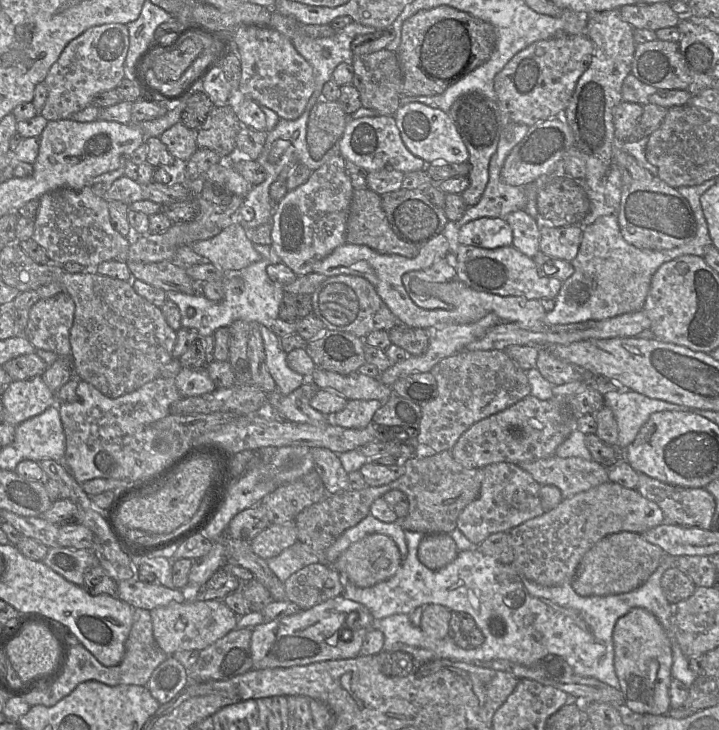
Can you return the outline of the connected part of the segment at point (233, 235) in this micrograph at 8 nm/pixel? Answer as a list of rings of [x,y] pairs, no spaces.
[[[231,222],[212,238],[193,243],[191,248],[223,271],[242,269],[261,259],[238,222]]]

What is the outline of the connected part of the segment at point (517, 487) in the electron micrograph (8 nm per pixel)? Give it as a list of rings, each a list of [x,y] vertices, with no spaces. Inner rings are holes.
[[[498,462],[477,469],[481,469],[480,493],[461,511],[456,526],[475,546],[493,533],[509,532],[512,528],[544,513],[539,496],[541,485],[518,465],[510,462]]]

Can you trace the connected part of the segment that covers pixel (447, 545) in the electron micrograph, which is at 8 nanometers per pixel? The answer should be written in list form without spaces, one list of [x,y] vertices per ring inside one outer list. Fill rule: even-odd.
[[[449,533],[425,534],[418,546],[419,561],[431,570],[438,570],[451,563],[459,550]]]

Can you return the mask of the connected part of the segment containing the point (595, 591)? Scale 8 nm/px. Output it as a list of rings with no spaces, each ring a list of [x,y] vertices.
[[[635,532],[610,534],[595,543],[582,557],[570,584],[580,596],[607,596],[633,591],[655,572],[666,555],[663,549]]]

